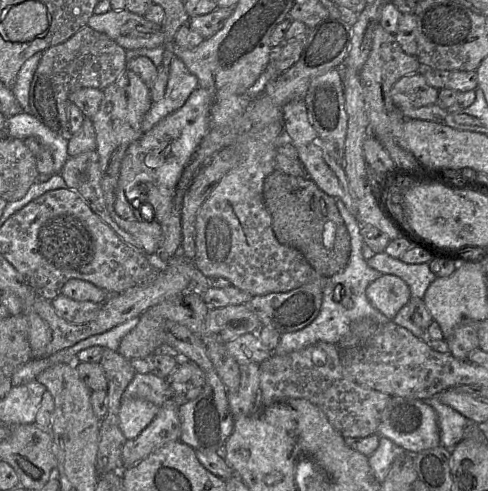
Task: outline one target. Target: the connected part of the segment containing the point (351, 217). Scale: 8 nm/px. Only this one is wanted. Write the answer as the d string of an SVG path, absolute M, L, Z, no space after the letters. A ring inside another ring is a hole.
M336 199L337 208L346 224L350 236L349 263L340 272L330 276L321 276L322 303L317 317L305 328L281 334L280 340L273 354L284 355L293 351L301 350L318 342L337 344L348 332L355 320L388 322L388 319L379 310L374 308L366 296L366 289L370 283L379 278L382 273L367 264L363 257L363 238L360 232L361 224L354 214L352 214L341 199ZM337 286L342 286L343 291L339 295Z

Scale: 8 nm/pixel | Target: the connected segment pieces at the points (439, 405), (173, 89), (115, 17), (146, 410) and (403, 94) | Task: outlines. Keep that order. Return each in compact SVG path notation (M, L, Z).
M437 396L424 401L433 407L437 414L440 445L452 449L464 439L465 429L471 421L452 407L442 403Z
M174 57L169 67L164 97L152 103L142 120L143 133L149 131L160 120L181 108L191 93L199 87L197 77L192 74L178 57Z
M125 9L93 14L87 26L105 34L125 50L154 49L165 45L165 35L161 25Z
M140 398L123 399L119 410L119 427L127 440L135 439L149 426L160 407Z
M419 72L401 77L393 85L390 97L397 108L419 108L436 104L438 92Z

